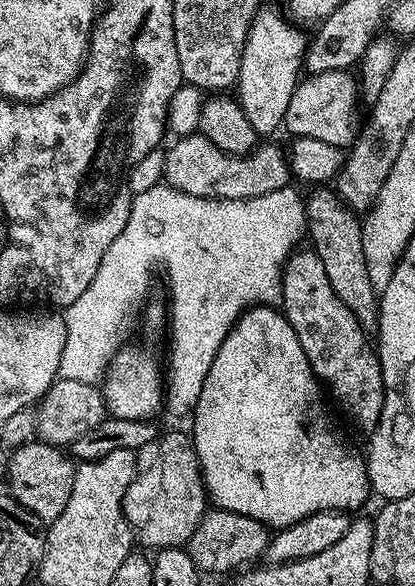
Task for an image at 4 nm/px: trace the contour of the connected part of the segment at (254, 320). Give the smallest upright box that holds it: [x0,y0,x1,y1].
[190,305,370,531]

